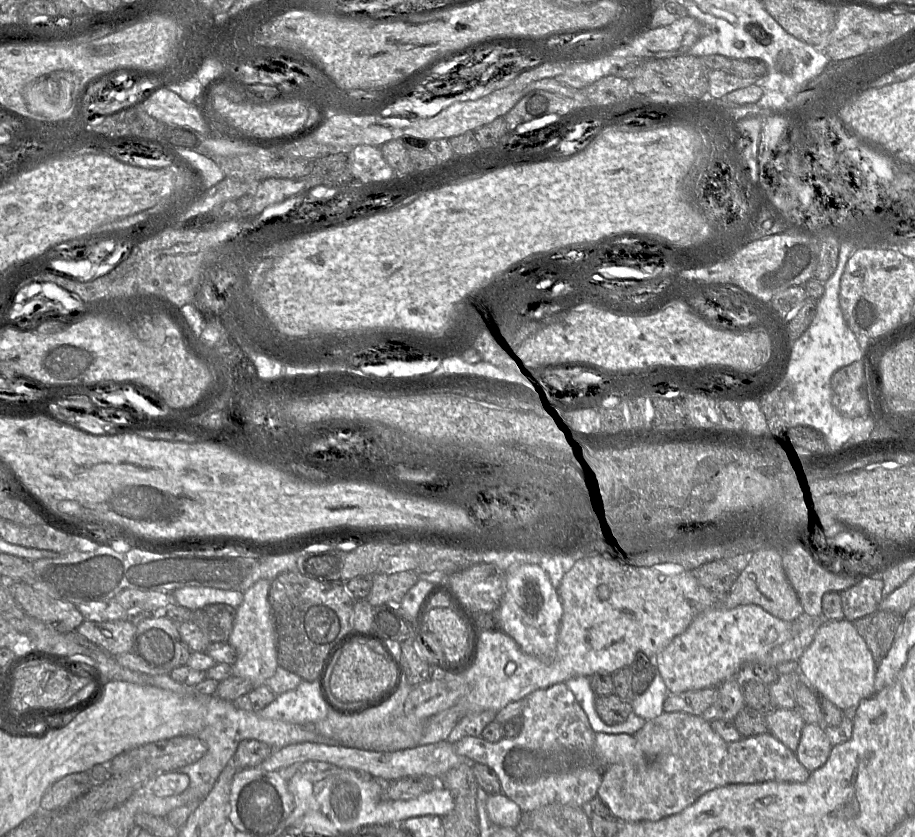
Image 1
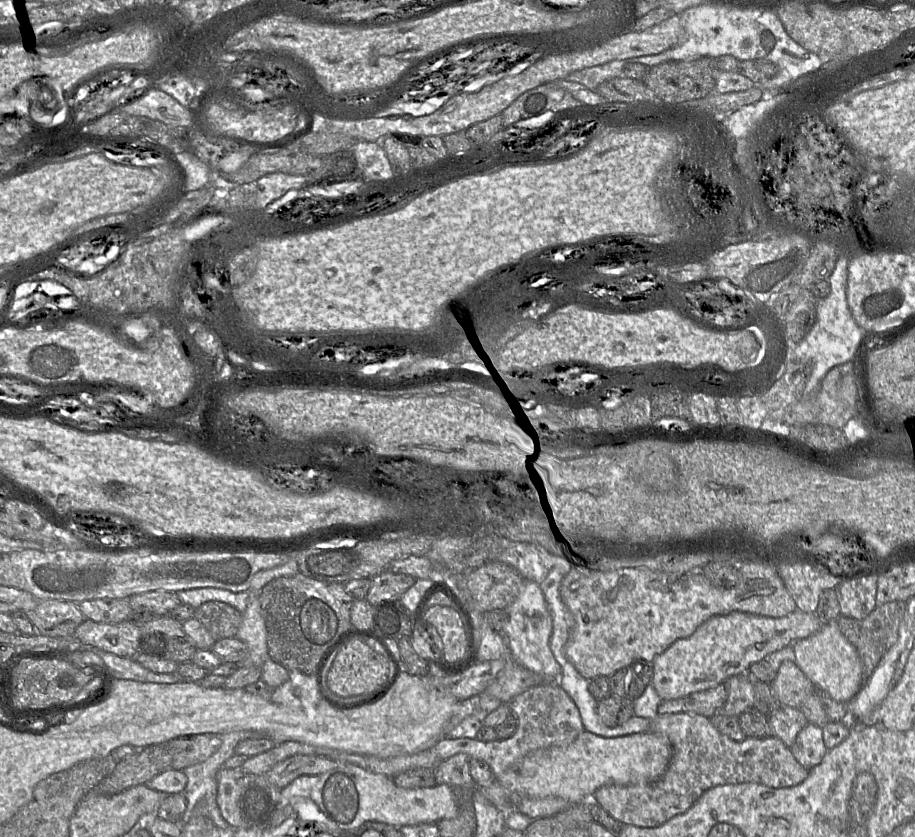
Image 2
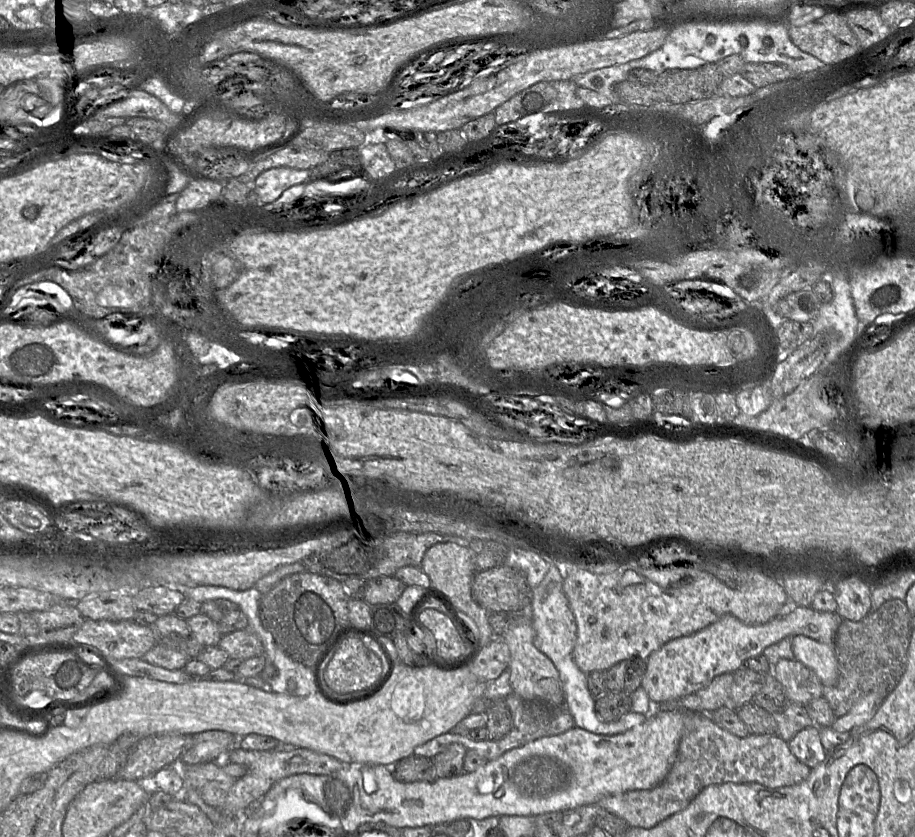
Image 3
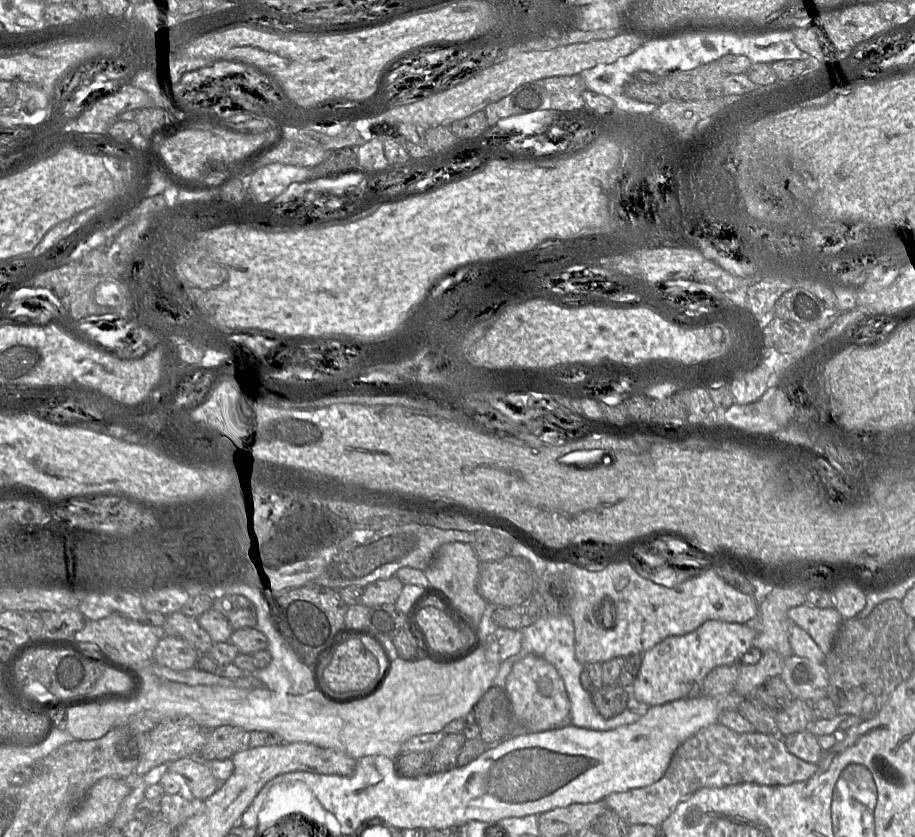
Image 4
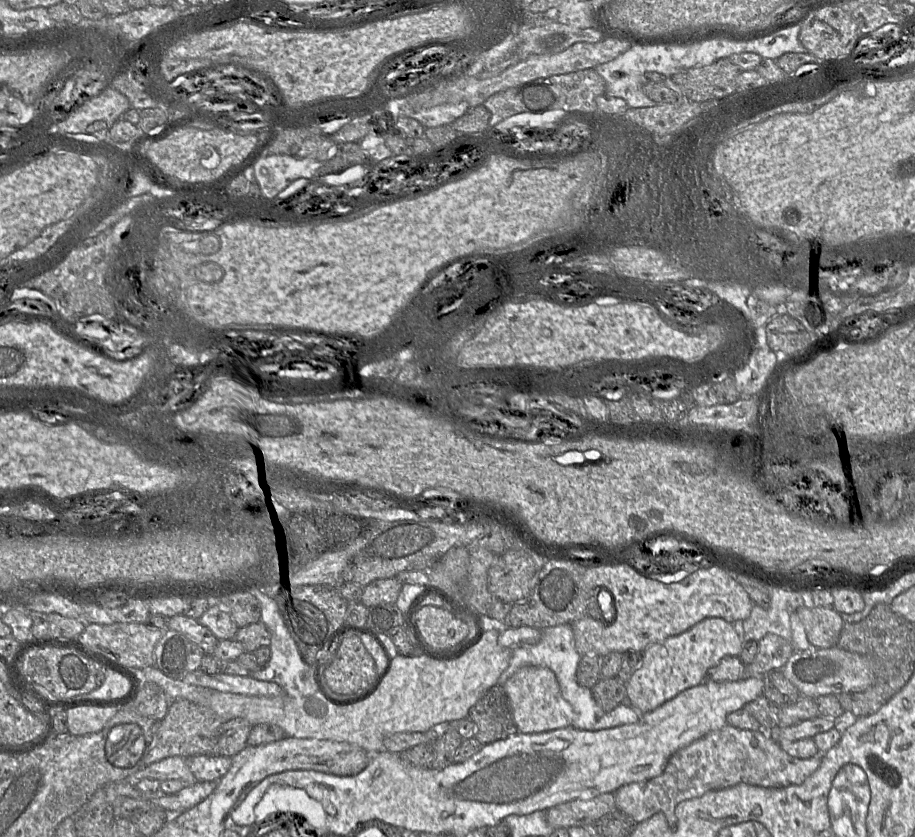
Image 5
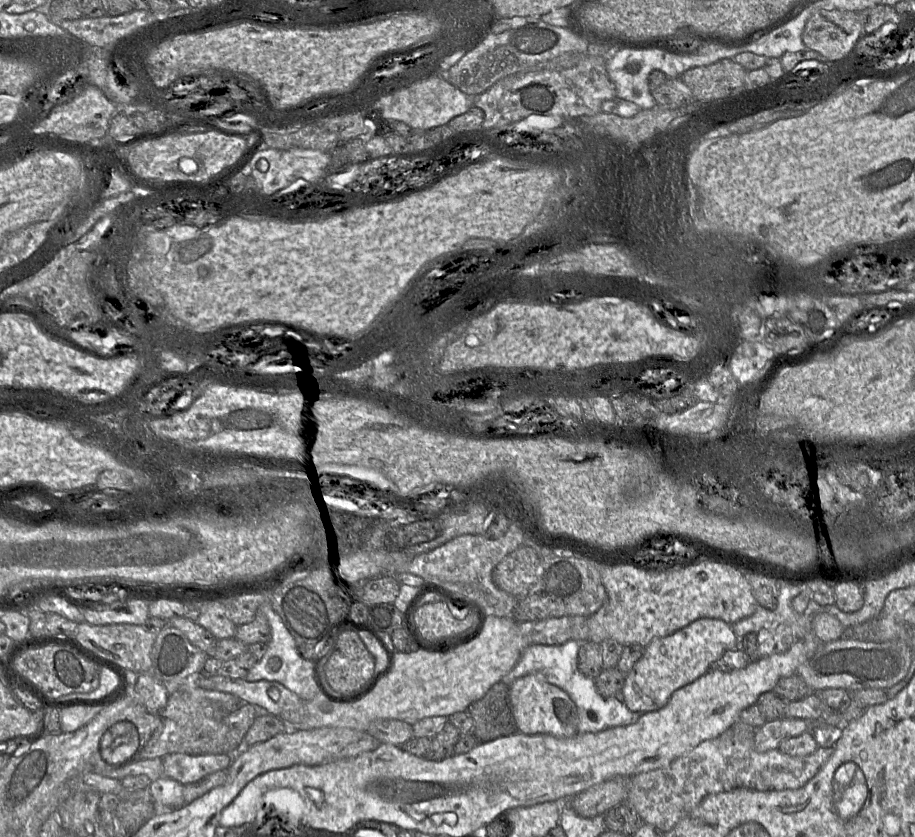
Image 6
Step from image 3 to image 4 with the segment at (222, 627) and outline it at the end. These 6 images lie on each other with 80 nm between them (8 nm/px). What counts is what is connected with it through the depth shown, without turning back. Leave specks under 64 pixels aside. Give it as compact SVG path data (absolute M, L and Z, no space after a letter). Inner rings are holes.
M232 594L213 599L212 608L221 612L233 630L256 627L256 609L245 596Z

